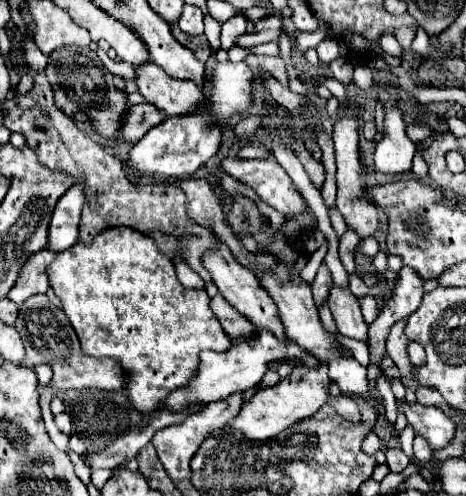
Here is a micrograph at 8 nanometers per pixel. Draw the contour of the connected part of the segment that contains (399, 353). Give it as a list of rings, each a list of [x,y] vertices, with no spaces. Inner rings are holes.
[[[403,319],[403,321],[395,323],[395,327],[391,329],[389,339],[387,339],[387,355],[389,355],[389,357],[395,361],[395,365],[399,367],[399,371],[401,371],[401,379],[407,381],[409,387],[411,387],[413,391],[417,391],[419,385],[417,385],[415,379],[411,377],[411,375],[413,375],[413,363],[409,361],[407,351],[405,351],[405,345],[407,345],[407,337],[403,335],[405,323],[407,323],[407,321]]]

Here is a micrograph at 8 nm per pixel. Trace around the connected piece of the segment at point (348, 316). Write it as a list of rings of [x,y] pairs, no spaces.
[[[331,285],[327,303],[329,303],[329,309],[333,313],[333,319],[341,335],[367,341],[367,323],[363,321],[359,301],[349,291],[349,287]]]

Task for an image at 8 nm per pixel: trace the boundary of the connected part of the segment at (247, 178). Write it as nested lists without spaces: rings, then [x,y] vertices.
[[[223,159],[223,169],[237,181],[253,187],[257,195],[285,215],[299,215],[311,211],[303,195],[295,189],[285,169],[271,159]]]

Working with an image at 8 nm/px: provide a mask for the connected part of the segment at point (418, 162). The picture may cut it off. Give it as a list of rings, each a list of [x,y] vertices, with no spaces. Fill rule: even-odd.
[[[419,151],[413,157],[413,173],[415,173],[417,179],[427,179],[427,175],[429,175],[427,173],[427,165],[425,165],[425,161],[423,161],[423,157],[421,157]]]

